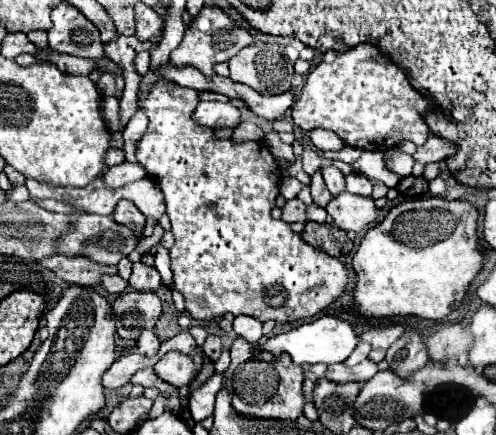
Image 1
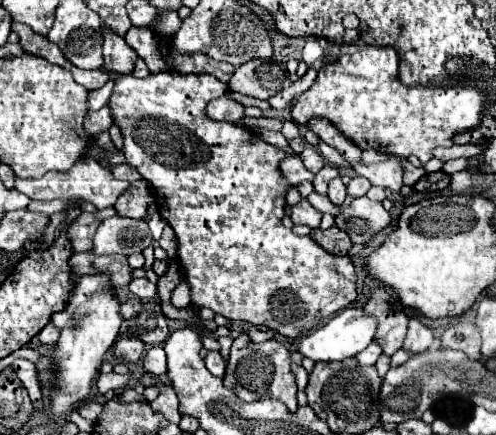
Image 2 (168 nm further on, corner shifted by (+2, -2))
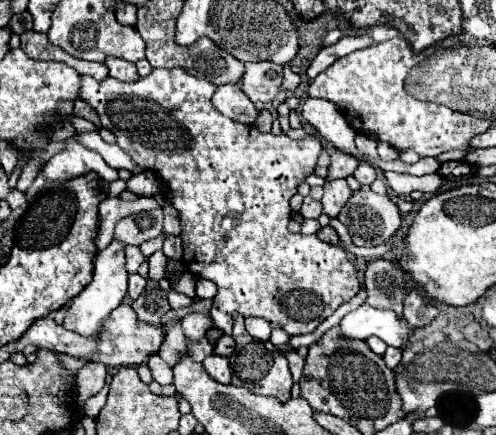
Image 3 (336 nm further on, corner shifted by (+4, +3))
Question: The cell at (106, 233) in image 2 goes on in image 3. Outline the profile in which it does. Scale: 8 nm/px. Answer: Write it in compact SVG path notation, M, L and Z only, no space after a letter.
M162 208L122 218L114 228L114 240L122 244L140 246L142 242L162 234L162 218Z

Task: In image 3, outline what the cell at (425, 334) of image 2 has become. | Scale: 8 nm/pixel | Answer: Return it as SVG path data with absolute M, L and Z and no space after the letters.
M410 292L404 300L404 320L416 330L428 326L438 316L436 306L428 304L418 292Z

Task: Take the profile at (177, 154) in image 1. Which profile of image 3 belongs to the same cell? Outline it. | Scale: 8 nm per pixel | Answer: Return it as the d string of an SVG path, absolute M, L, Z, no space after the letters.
M156 68L152 70L148 76L144 78L138 78L136 82L120 82L112 76L108 76L106 80L102 82L96 82L94 78L90 76L82 76L82 88L80 88L80 98L86 100L100 116L100 122L104 128L112 130L112 134L116 136L116 142L118 146L132 158L134 164L142 166L142 168L148 168L152 172L156 172L160 176L160 180L166 184L166 188L170 190L170 204L178 210L178 216L180 216L180 226L182 226L182 232L180 232L180 238L184 242L184 256L182 256L182 262L184 266L196 276L196 278L202 278L202 280L212 280L216 286L218 286L218 292L214 296L214 306L220 308L222 312L234 316L234 314L240 314L244 318L248 316L256 316L256 318L264 318L272 328L282 328L284 332L288 332L290 336L294 334L308 334L312 332L324 318L328 318L340 304L348 302L350 298L354 298L360 290L360 282L358 282L358 272L354 268L354 262L346 256L346 252L342 250L342 246L330 246L326 242L322 242L320 238L316 236L306 236L306 234L292 234L288 230L288 222L290 222L290 206L288 206L288 200L296 194L296 188L298 184L304 180L306 174L312 174L314 172L314 166L316 166L316 158L322 150L322 144L316 136L310 136L310 138L304 138L304 140L292 140L288 138L286 134L272 134L272 132L260 132L256 130L254 126L248 126L248 124L240 124L240 122L234 122L226 116L222 116L210 102L212 94L216 92L216 84L208 82L208 80L202 80L202 78L196 78L192 74L188 74L186 70L182 68L172 68L172 70L164 70L164 68Z

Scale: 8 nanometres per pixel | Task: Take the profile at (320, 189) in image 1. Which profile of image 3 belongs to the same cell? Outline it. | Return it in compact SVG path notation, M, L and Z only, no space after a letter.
M334 152L334 154L330 156L330 166L328 166L328 176L326 176L326 180L346 178L346 176L350 176L350 174L356 170L358 164L360 164L360 162L358 162L356 158L352 158L352 156L348 156L348 154L342 154L342 152Z

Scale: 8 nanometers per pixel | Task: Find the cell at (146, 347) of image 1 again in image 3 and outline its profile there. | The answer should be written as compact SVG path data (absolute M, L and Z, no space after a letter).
M152 354L148 358L148 368L158 384L162 384L162 386L172 384L172 368L168 368L168 364L158 354Z

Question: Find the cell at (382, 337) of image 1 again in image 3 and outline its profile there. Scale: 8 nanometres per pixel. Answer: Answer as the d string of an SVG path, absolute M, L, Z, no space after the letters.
M374 260L366 268L366 304L382 310L392 310L402 316L406 296L406 276L400 266L390 260Z

